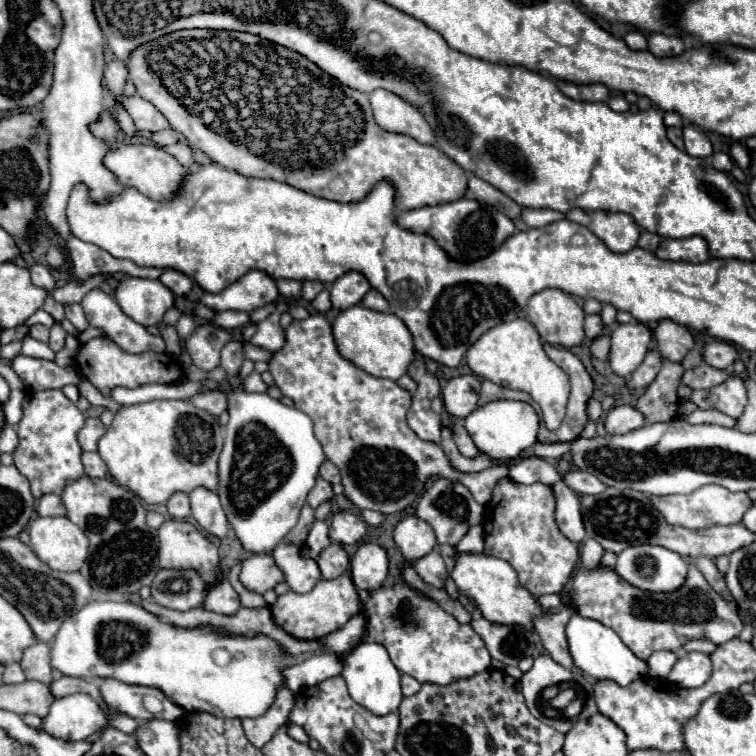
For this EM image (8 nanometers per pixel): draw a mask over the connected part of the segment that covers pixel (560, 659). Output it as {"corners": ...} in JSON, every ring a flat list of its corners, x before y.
{"corners":[[564,606,560,612,556,612,556,614,546,612,546,614,538,616,538,618,534,618,534,622,532,622,532,628,540,636,542,646,546,648,546,652,558,664,562,664,566,668,572,666,572,658,570,658,570,652,568,652,564,628,566,628,572,612,574,610,570,606]]}

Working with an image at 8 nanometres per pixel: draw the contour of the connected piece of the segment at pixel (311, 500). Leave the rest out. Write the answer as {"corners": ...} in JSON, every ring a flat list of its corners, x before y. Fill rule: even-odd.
{"corners":[[318,476,316,486,310,490,306,502,308,502,312,508,318,508,324,500,330,500,330,498,332,498,332,486,330,486,326,480,322,480,322,478]]}

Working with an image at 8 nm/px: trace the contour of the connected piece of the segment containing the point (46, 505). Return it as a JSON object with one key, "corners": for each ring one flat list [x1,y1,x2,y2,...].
{"corners":[[46,494,38,500,38,508,36,512,40,516,64,516,66,514,66,508,62,504,62,498,56,496,56,494]]}

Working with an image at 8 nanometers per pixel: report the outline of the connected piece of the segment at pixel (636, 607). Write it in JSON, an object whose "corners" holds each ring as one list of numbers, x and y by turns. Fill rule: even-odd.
{"corners":[[690,562,686,582,682,588,674,592,644,592,634,588,626,580,622,580,614,568,598,566,598,568,578,568,572,578,572,606,584,618,592,618,612,628,622,642,638,656,640,660,648,660,648,656,656,650,678,652,682,644,696,638,706,638,714,644,724,644,732,638,738,638,744,628,742,618,732,612,732,608,714,592,714,588,706,582,696,564]]}

